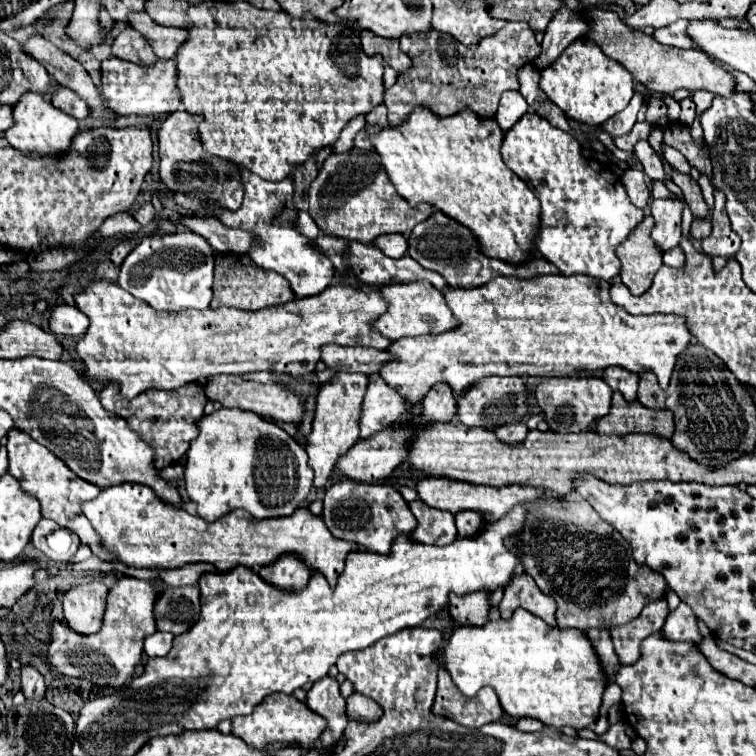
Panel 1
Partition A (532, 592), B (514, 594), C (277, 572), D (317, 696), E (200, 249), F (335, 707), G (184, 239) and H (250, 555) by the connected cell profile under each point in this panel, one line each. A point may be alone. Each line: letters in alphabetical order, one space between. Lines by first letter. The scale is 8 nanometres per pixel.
A B
C
D F
E G
H

